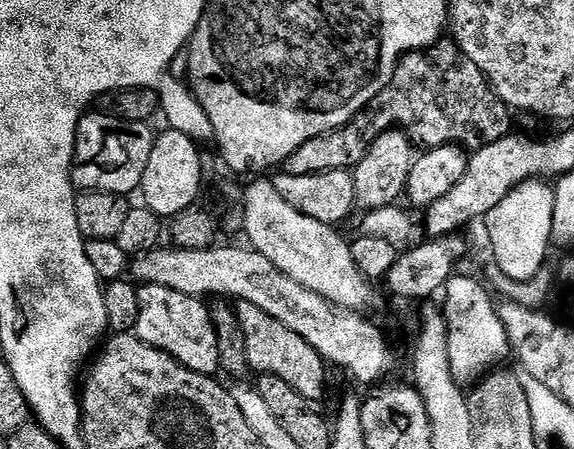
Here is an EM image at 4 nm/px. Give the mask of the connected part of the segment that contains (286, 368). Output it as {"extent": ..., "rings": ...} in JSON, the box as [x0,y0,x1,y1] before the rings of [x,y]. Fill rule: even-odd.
{"extent":[237,300,329,402],"rings":[[[244,300],[238,301],[237,315],[241,330],[247,336],[245,352],[252,373],[281,378],[281,382],[289,382],[301,398],[310,402],[318,402],[326,394],[329,365],[317,350],[313,350],[313,346],[309,346],[309,342],[305,342],[305,338],[301,338],[301,334],[293,334],[289,326],[277,322],[277,318],[269,318],[265,310],[257,310],[257,306]]]}

